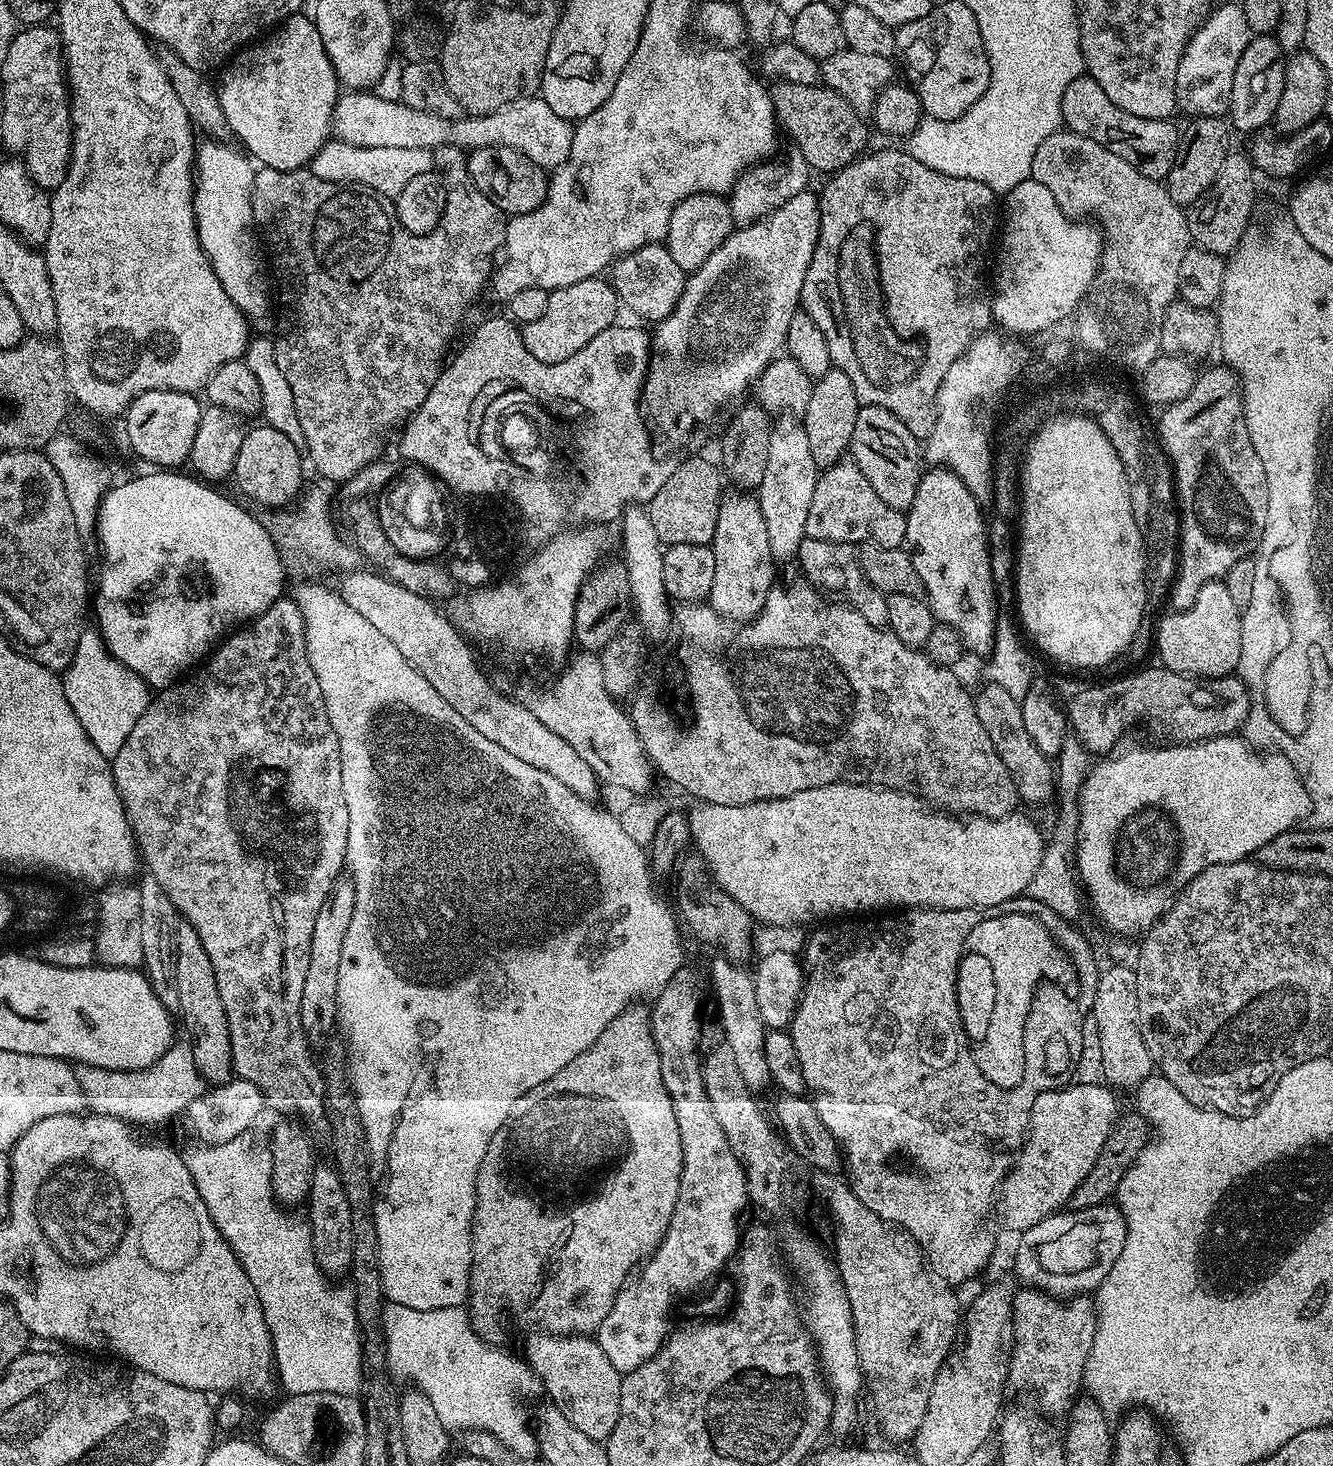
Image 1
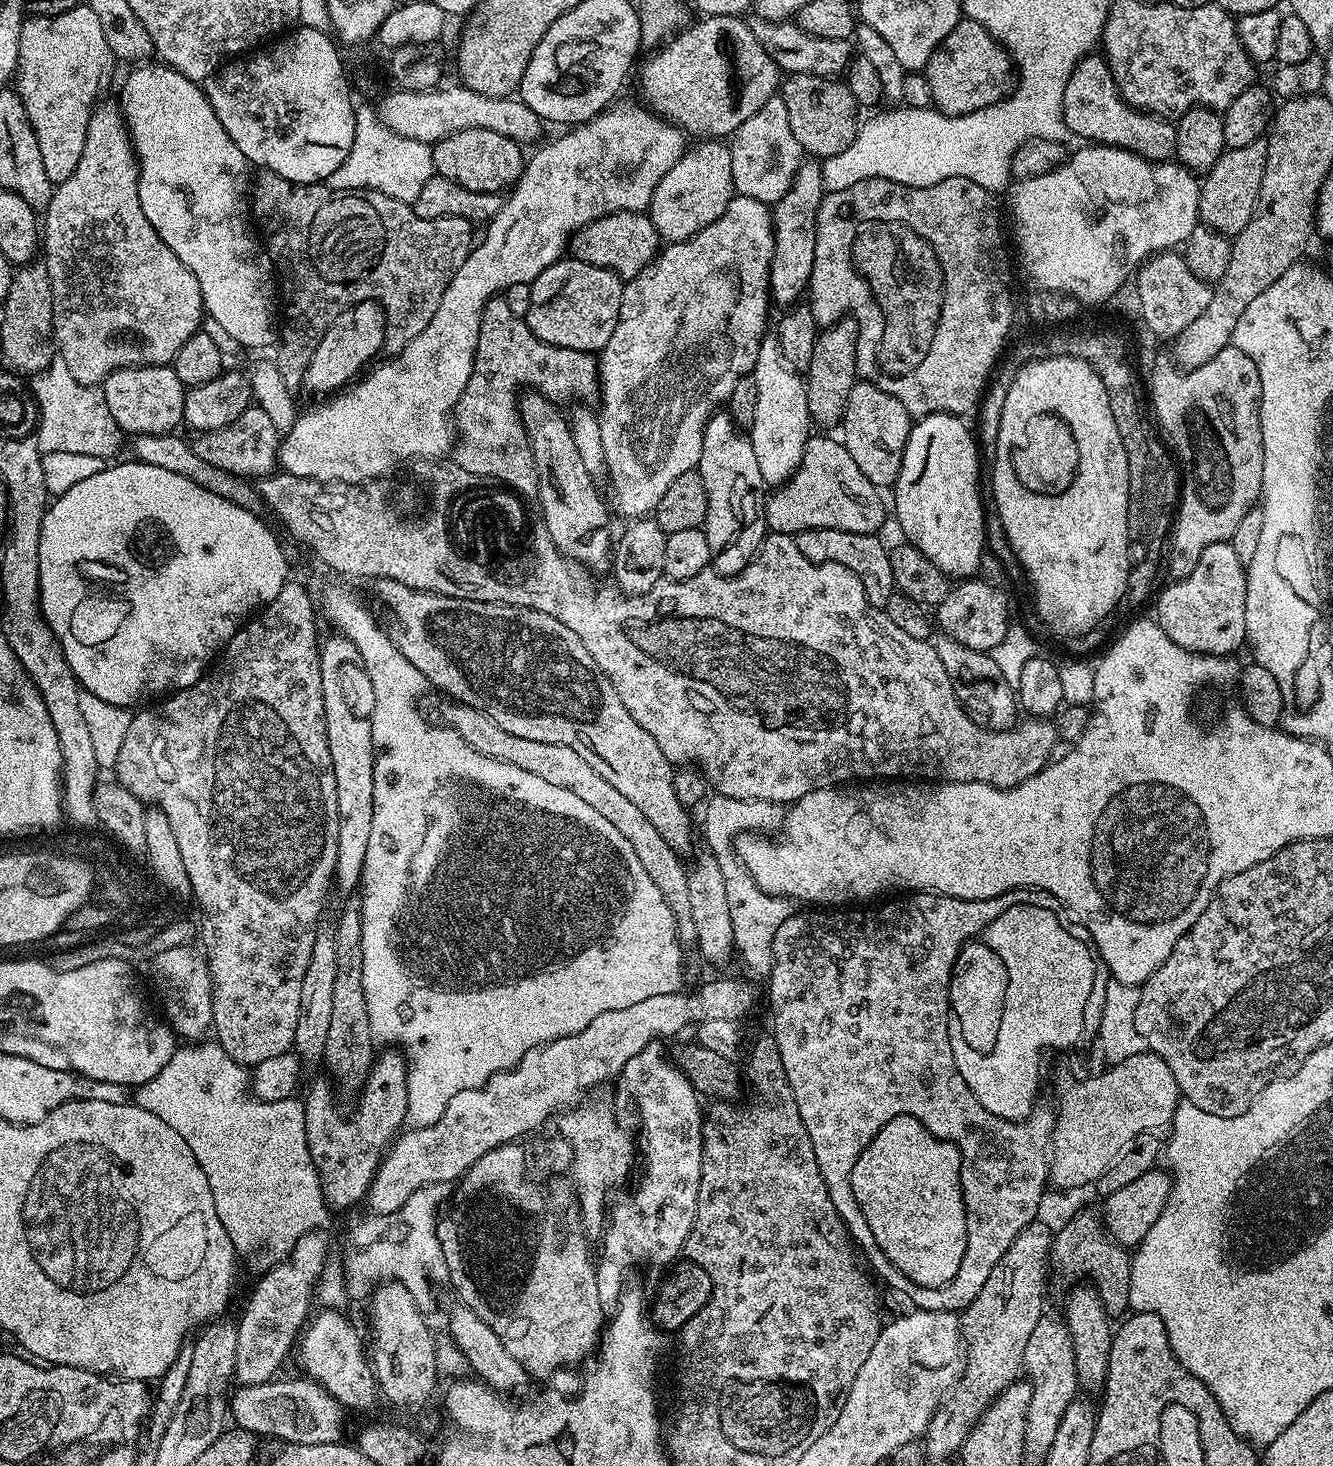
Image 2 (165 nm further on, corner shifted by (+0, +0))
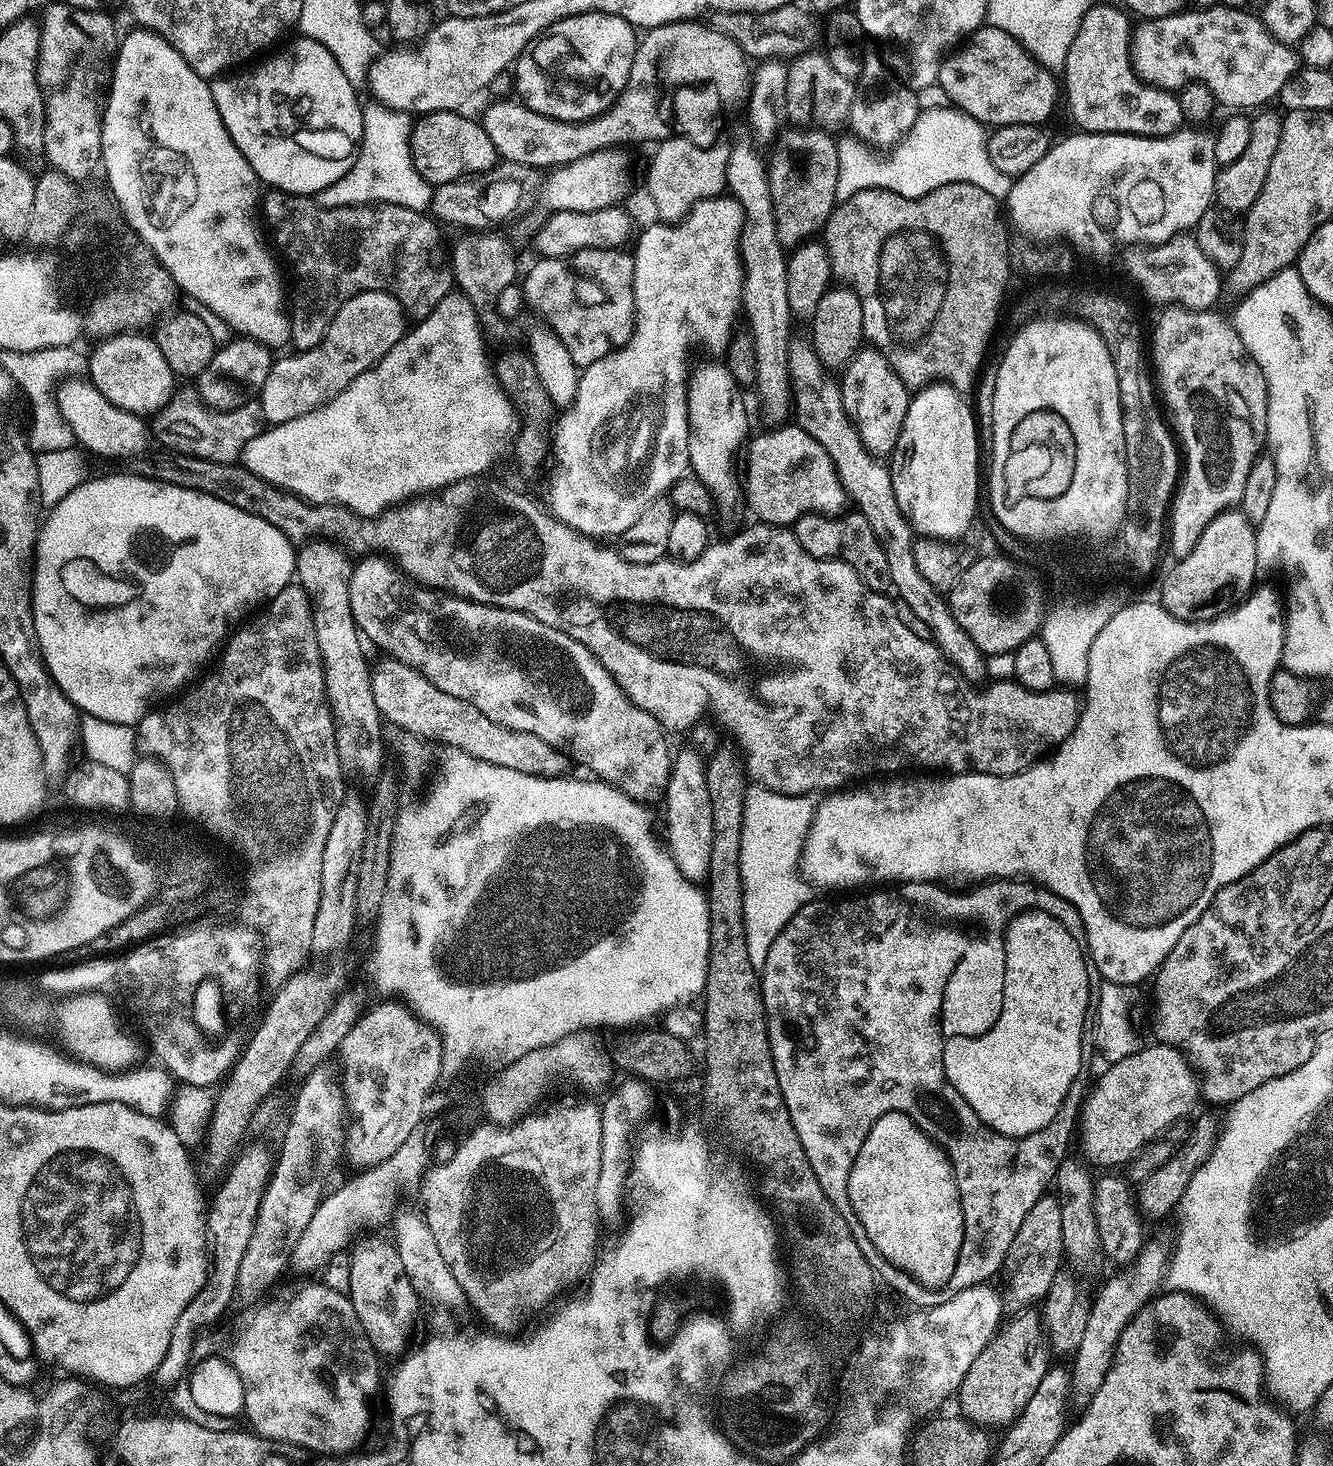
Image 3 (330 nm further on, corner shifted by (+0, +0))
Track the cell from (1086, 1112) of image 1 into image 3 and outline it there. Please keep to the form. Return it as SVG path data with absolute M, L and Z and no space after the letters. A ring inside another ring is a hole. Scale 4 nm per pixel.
M1152 1042L1152 1045L1141 1047L1128 1058L1116 1063L1109 1063L1100 1077L1095 1077L1090 1091L1084 1099L1083 1109L1078 1119L1078 1138L1084 1142L1083 1155L1093 1165L1105 1164L1105 1169L1112 1170L1115 1164L1127 1165L1140 1153L1147 1144L1151 1144L1172 1124L1185 1119L1188 1111L1202 1096L1202 1084L1198 1079L1198 1072L1192 1066L1187 1056L1168 1044Z

